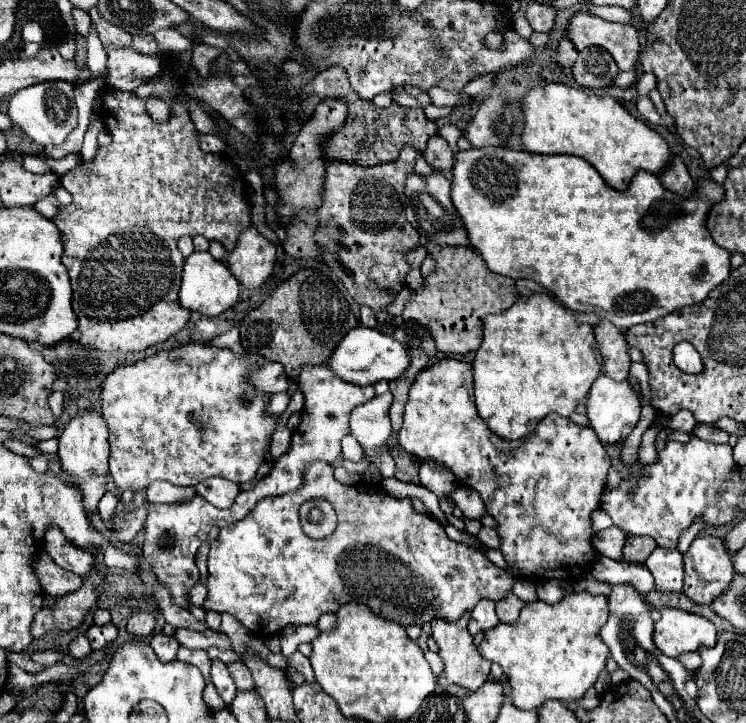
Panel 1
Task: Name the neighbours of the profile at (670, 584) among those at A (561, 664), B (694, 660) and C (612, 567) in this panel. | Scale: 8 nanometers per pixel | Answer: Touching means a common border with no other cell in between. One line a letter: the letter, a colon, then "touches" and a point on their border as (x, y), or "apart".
A: apart
B: apart
C: touches (652, 575)

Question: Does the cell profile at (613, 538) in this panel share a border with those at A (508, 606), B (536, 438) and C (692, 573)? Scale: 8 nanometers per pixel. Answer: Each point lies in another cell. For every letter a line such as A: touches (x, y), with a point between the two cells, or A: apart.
A: apart
B: touches (593, 544)
C: apart

